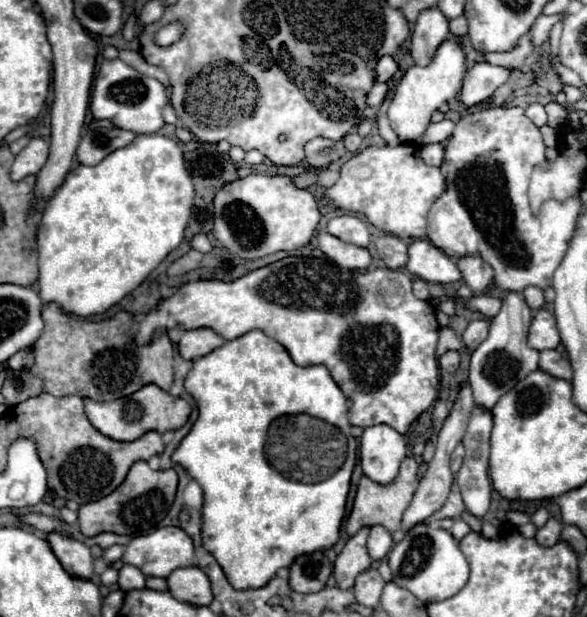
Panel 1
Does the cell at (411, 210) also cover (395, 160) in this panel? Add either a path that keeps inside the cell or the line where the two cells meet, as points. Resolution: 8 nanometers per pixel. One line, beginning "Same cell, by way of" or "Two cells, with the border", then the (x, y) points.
Same cell, by way of (409, 185)

